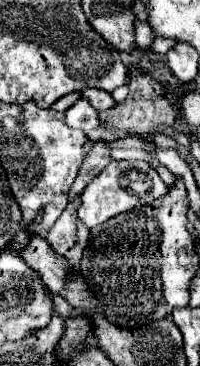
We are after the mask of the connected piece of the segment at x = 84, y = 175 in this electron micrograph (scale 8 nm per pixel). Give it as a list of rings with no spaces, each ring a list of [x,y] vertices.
[[[95,142],[93,150],[85,156],[85,162],[83,162],[75,182],[69,188],[69,202],[75,200],[83,192],[83,188],[91,182],[91,178],[95,178],[97,172],[101,172],[109,162],[111,162],[111,158],[109,158],[109,148],[105,146],[105,142]]]

